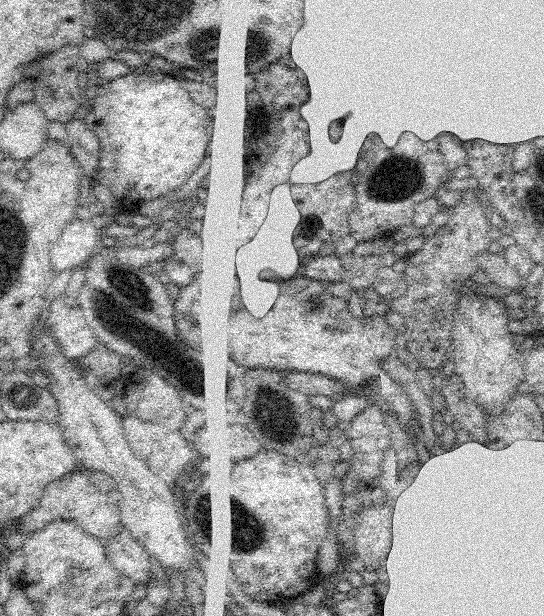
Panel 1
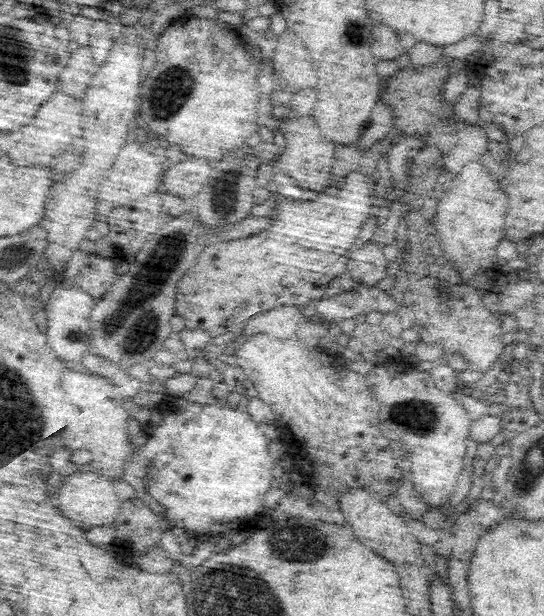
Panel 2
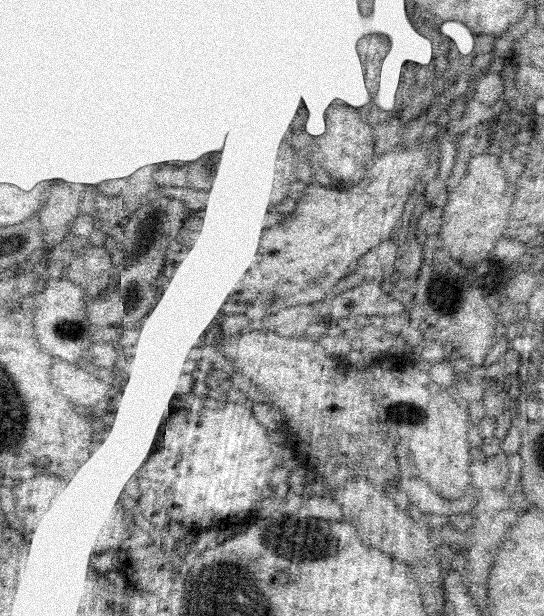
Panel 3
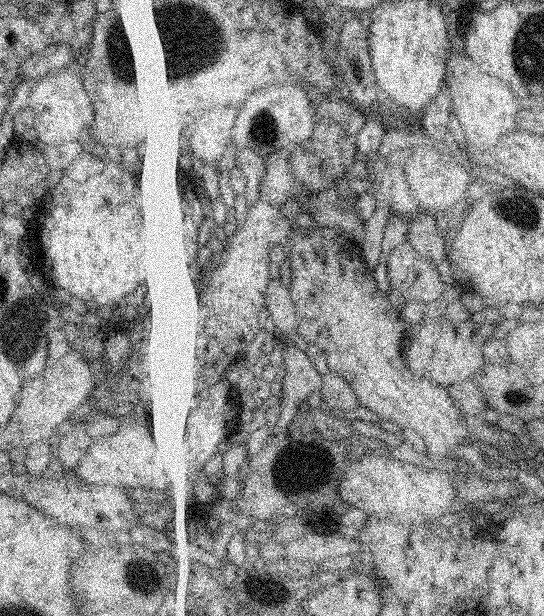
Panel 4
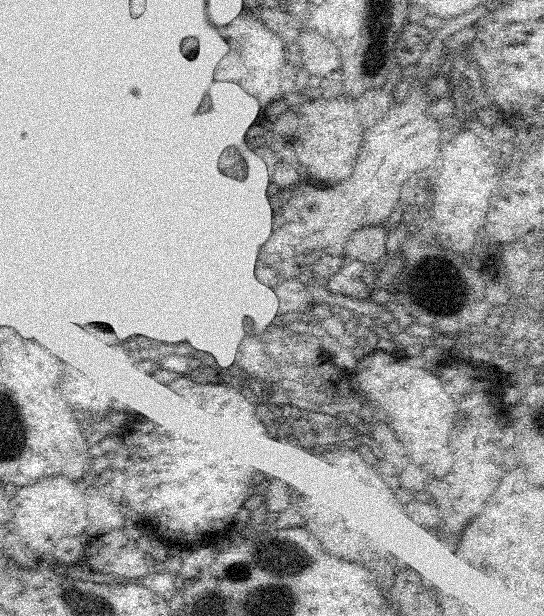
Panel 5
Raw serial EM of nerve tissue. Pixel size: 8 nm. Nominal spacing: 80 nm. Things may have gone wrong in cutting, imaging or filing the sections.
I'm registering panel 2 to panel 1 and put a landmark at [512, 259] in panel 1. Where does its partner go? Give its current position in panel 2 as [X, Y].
[520, 317]

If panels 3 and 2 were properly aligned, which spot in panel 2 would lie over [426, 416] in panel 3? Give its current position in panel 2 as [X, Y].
[425, 414]

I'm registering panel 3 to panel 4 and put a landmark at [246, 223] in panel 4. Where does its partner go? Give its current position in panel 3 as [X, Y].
[209, 346]

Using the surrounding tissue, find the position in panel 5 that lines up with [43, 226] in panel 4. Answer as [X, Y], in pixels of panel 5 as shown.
[176, 536]

